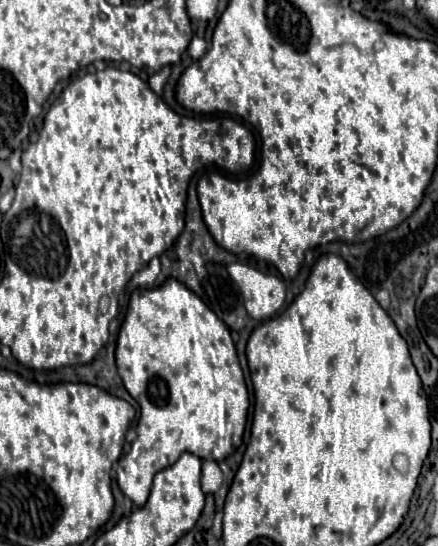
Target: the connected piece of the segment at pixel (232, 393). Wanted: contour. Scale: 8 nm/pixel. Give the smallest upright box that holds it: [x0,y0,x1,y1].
[115,278,249,508]

